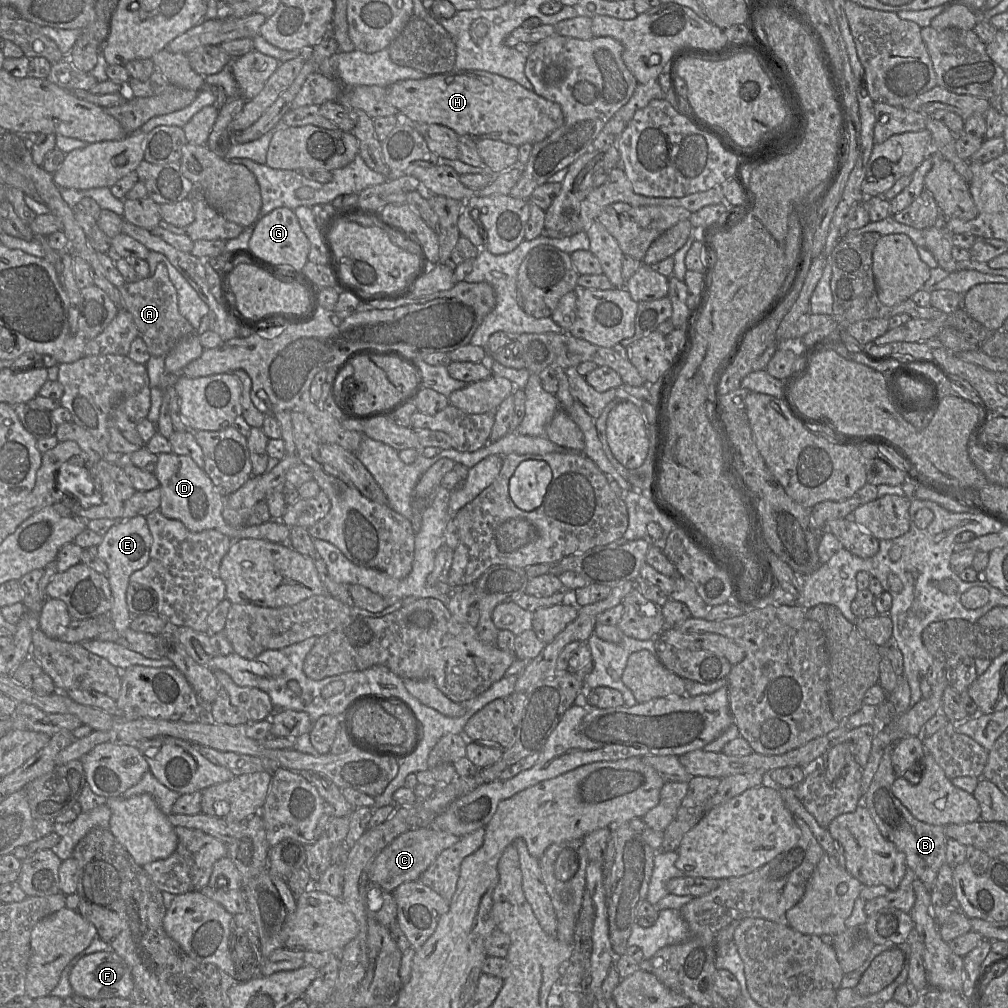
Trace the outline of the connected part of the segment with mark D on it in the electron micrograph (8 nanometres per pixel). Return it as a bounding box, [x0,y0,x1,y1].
[154,452,291,543]

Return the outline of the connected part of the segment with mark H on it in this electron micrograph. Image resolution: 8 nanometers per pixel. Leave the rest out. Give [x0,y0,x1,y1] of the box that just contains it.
[386,70,563,146]

